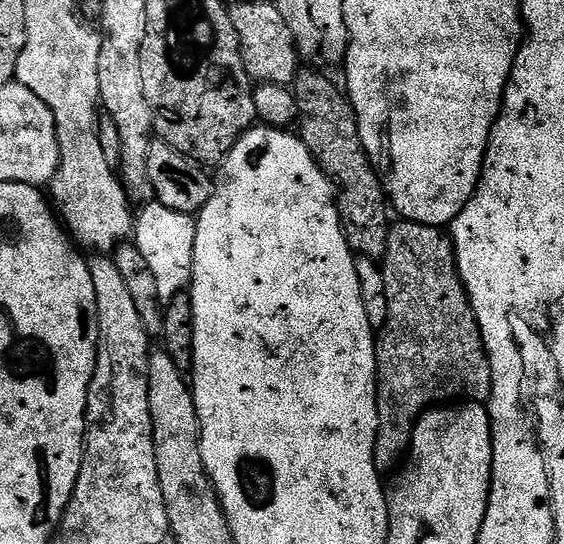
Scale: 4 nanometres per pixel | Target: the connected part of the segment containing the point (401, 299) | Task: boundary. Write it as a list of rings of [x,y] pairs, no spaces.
[[[396,222],[387,234],[387,248],[381,266],[389,313],[375,345],[375,365],[379,376],[375,468],[387,473],[394,472],[408,454],[415,422],[424,411],[452,401],[486,404],[491,398],[493,377],[479,322],[455,264],[455,246],[451,244],[451,236],[446,230],[420,223]]]

